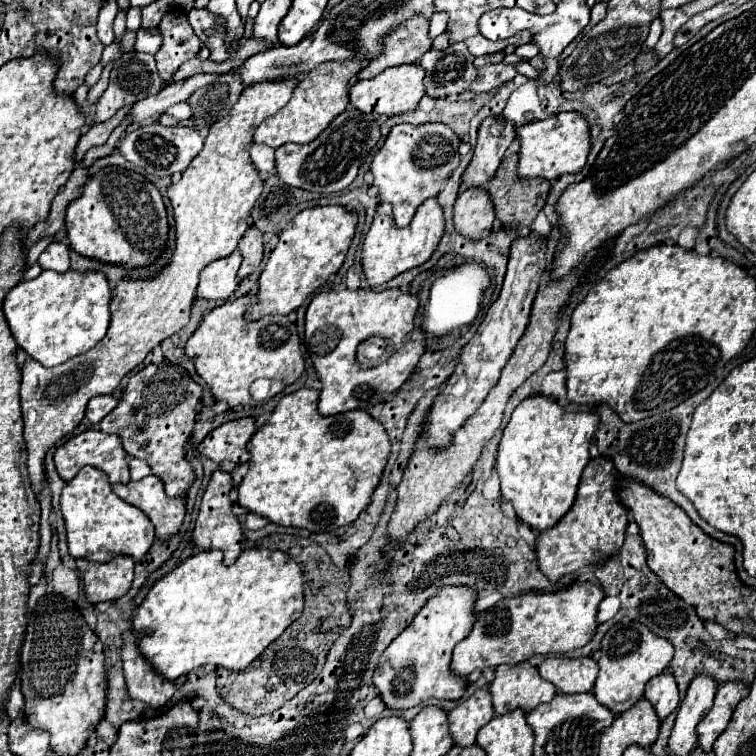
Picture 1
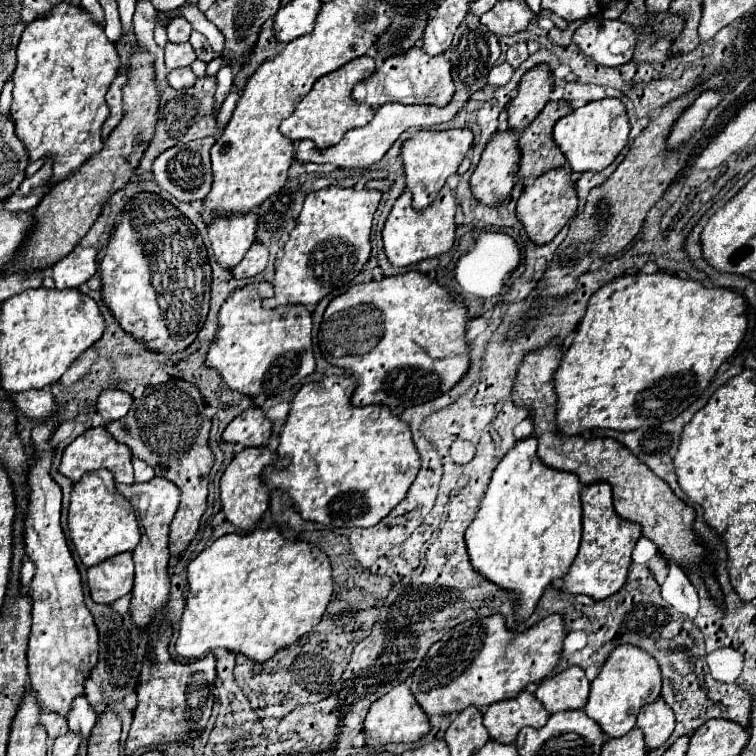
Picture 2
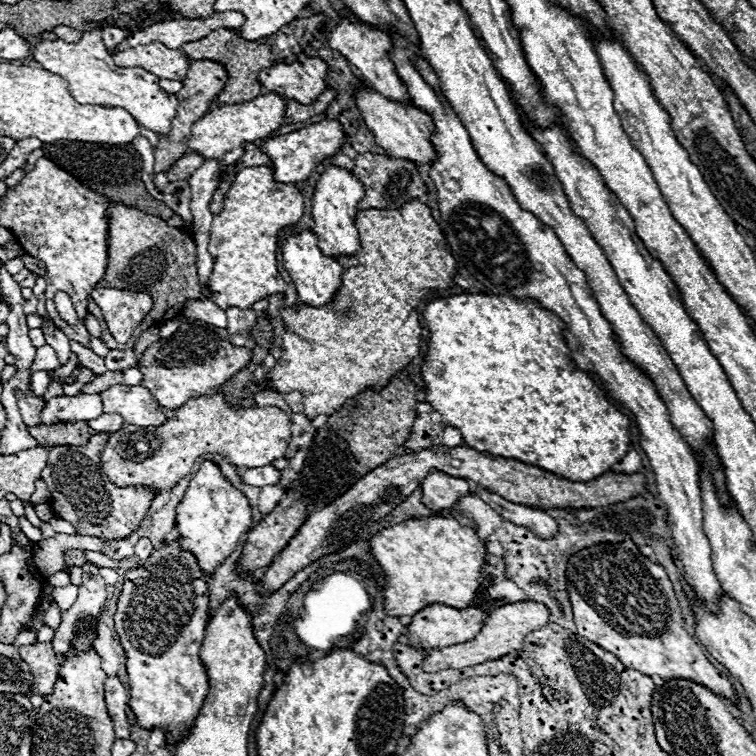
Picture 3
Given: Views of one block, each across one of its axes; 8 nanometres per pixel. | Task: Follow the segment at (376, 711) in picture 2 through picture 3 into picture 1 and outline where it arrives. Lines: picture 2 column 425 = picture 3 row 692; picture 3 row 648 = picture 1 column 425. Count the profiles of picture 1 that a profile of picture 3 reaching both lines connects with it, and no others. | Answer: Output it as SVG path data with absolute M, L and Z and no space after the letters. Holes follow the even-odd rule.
M446 586L426 602L426 606L416 614L412 624L384 650L380 662L374 670L374 686L386 708L408 710L430 698L438 700L460 700L466 690L466 680L450 672L450 658L454 646L464 640L474 616L476 592L464 586Z

